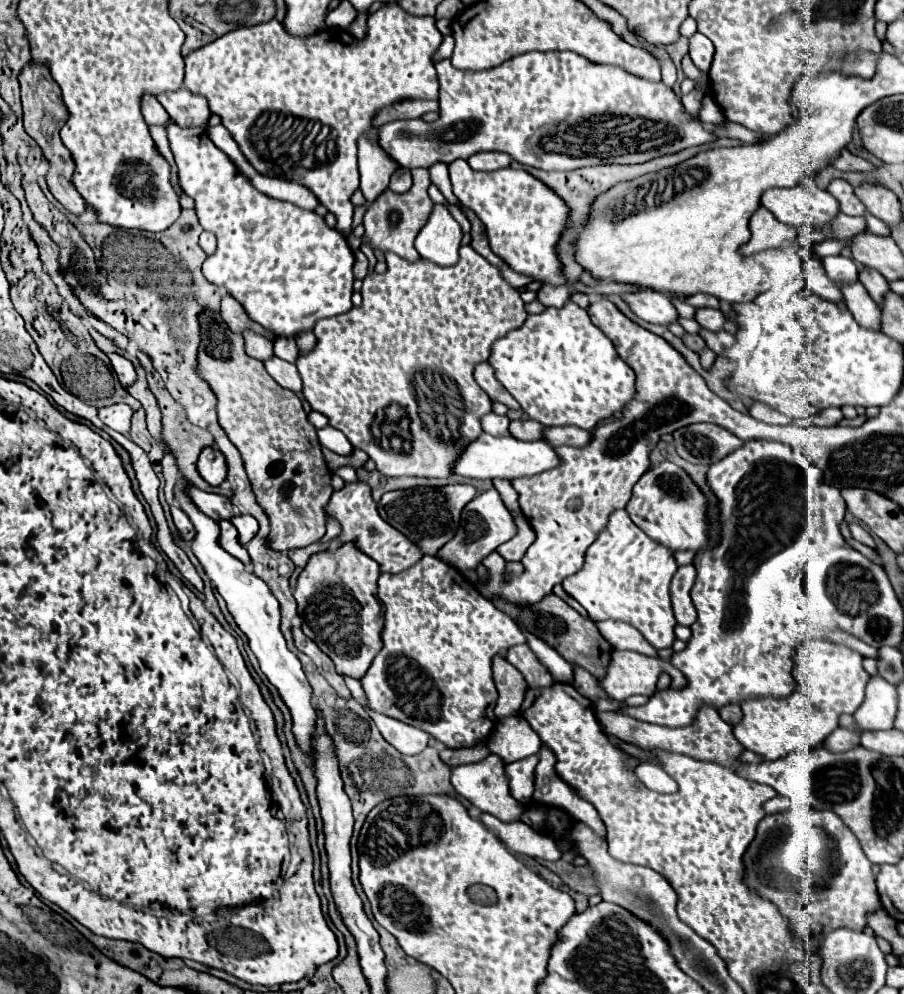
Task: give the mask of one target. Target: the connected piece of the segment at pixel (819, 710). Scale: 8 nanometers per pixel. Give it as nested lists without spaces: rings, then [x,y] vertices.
[[[804,644],[796,654],[794,674],[796,690],[786,700],[746,700],[742,704],[742,720],[734,726],[746,750],[761,756],[762,761],[776,760],[788,752],[810,752],[824,748],[824,738],[838,726],[842,712],[852,714],[864,700],[864,688],[870,680],[862,666],[864,656],[842,644]]]

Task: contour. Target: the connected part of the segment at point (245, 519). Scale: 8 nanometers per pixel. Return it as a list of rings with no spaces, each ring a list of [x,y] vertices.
[[[250,514],[234,516],[234,518],[232,518],[232,524],[236,526],[236,530],[238,530],[238,540],[240,540],[242,544],[250,542],[250,540],[256,536],[256,532],[258,532],[258,522],[256,522],[256,518],[252,518]]]

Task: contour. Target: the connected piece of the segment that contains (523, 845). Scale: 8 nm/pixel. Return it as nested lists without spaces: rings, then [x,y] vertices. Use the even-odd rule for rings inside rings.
[[[482,814],[480,822],[488,830],[496,830],[500,842],[514,854],[526,854],[526,856],[548,861],[556,861],[562,856],[549,836],[534,831],[524,822],[504,824],[490,814]]]

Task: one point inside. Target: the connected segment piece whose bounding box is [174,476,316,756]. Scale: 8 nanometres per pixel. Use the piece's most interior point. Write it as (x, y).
(256, 611)

